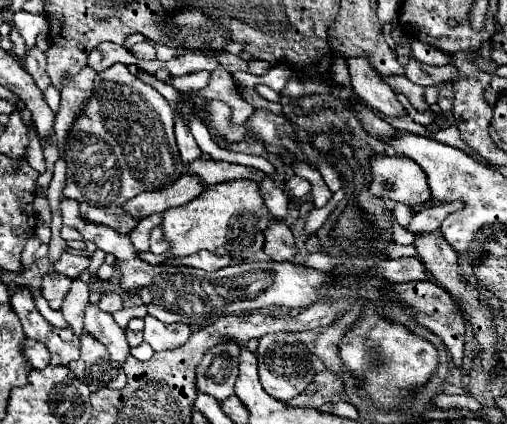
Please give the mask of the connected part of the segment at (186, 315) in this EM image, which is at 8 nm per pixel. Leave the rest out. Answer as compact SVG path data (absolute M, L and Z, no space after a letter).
M62 195L60 201L64 225L80 231L82 239L96 245L104 253L116 255L122 271L120 285L128 289L138 289L142 301L148 305L148 315L160 319L162 323L186 323L194 327L206 327L210 319L218 319L236 311L262 309L270 305L290 307L290 309L306 309L316 301L316 287L328 281L328 273L296 265L296 263L274 263L274 261L242 261L236 265L228 265L220 271L208 273L192 267L166 267L166 265L150 265L138 259L134 245L128 235L118 235L112 227L102 227L102 223L86 223L78 211L78 203L74 199L66 199Z

